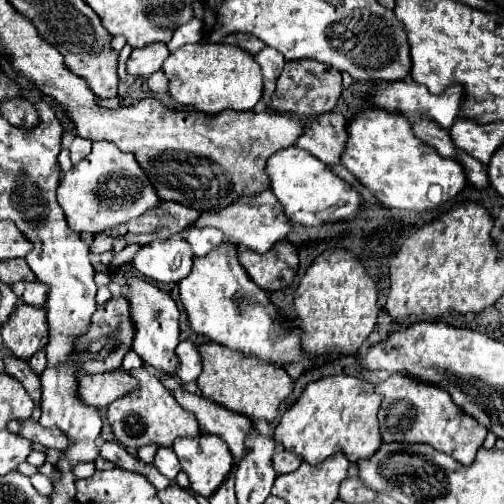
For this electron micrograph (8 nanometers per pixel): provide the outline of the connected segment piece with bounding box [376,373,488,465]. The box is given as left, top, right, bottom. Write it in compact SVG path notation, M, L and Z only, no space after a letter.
M394 373L382 385L376 385L376 393L382 395L382 405L378 411L382 441L428 443L464 465L470 465L470 461L474 461L488 429L464 413L458 405L454 405L446 389L424 381L414 381L402 373Z

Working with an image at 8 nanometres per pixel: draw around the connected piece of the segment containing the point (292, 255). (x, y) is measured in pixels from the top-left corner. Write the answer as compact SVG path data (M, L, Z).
M278 241L264 255L242 249L242 245L238 245L238 261L252 277L252 281L270 293L288 287L298 271L296 247L288 241Z

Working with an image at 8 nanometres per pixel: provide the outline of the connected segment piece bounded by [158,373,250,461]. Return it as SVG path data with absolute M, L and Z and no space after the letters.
M160 373L158 377L160 377L162 385L170 389L170 393L178 401L178 405L196 415L200 431L220 435L228 443L234 459L240 461L242 453L246 453L244 435L250 429L250 419L242 413L234 413L234 411L206 399L204 395L194 395L194 393L184 391L182 381L178 381L176 375L170 377L170 375Z

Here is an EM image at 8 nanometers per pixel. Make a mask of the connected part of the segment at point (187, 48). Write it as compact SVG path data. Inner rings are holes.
M192 43L192 45L182 45L178 51L170 53L168 59L164 61L166 65L166 77L170 81L170 95L176 103L180 105L192 105L192 109L216 115L224 109L234 109L234 111L250 111L262 97L262 71L260 65L254 61L250 53L246 53L240 47L226 45L226 43Z

